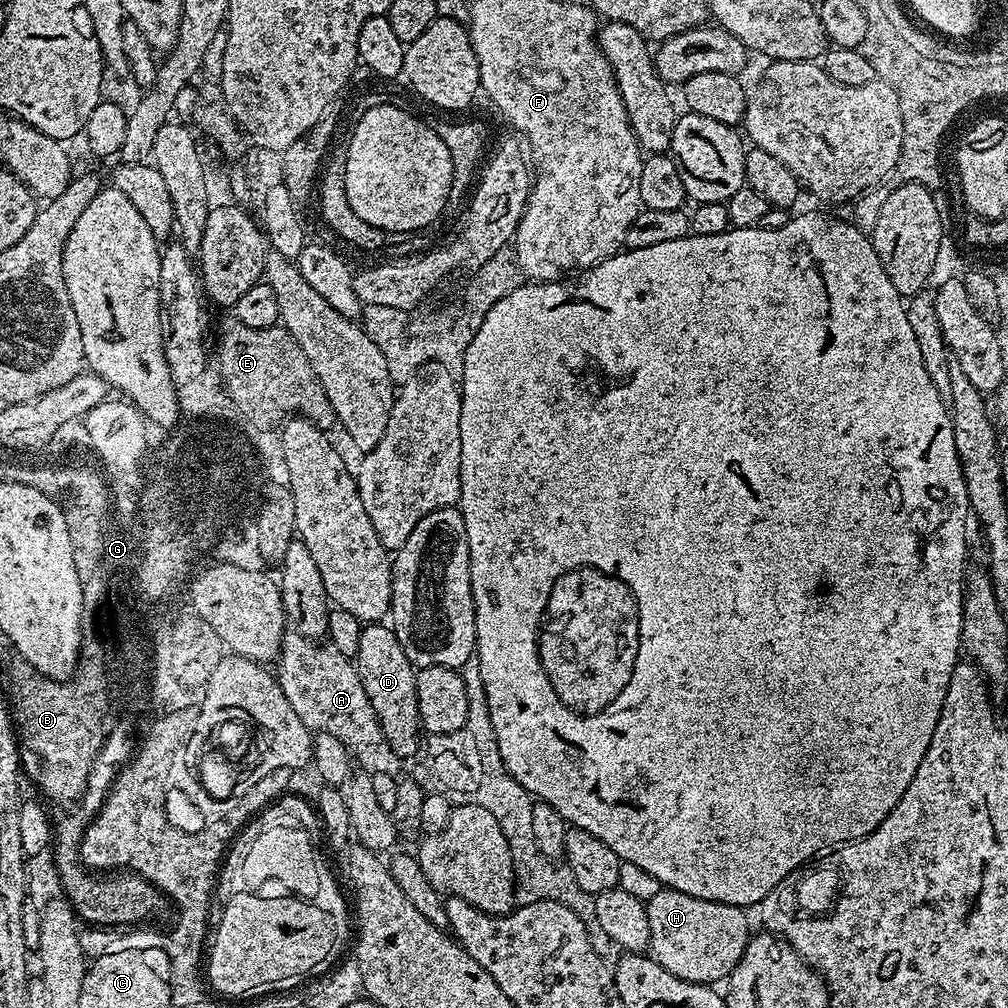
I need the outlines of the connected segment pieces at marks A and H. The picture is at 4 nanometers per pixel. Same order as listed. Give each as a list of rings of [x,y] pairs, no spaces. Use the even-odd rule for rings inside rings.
[[[290,630],[284,635],[283,646],[280,648],[276,666],[278,666],[276,677],[279,688],[286,695],[290,706],[293,707],[294,714],[302,719],[309,731],[332,734],[334,738],[338,738],[350,748],[355,748],[355,746],[374,748],[383,741],[380,719],[374,714],[374,706],[366,698],[365,687],[362,686],[356,667],[349,657],[339,653],[337,647],[327,642],[318,643]]]
[[[661,887],[646,901],[650,918],[651,955],[670,974],[695,984],[715,985],[731,976],[748,945],[748,916],[738,904],[694,898],[673,888]]]

